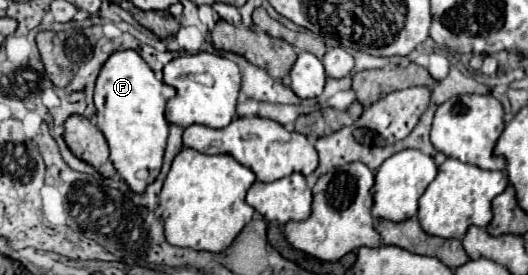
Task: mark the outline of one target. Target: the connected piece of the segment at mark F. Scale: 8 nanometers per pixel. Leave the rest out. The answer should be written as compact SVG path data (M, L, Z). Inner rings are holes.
M115 51L97 77L95 85L95 125L107 139L111 149L111 161L121 179L135 191L143 193L145 187L157 177L165 143L169 135L169 123L165 119L165 103L175 95L175 89L159 81L145 59L133 51Z

